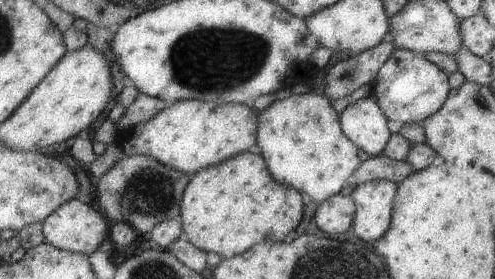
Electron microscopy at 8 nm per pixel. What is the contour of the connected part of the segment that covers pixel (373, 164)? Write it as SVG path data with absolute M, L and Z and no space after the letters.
M379 153L359 163L354 173L348 178L347 186L360 185L375 179L393 181L398 184L412 172L411 165L407 161L396 161Z

